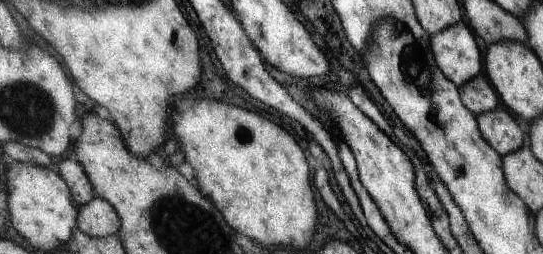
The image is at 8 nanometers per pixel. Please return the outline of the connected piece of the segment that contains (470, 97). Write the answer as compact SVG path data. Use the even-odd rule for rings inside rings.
M483 74L469 78L459 88L465 107L468 107L477 117L484 111L494 110L499 105L497 93L493 91L491 83L487 81L487 77Z

